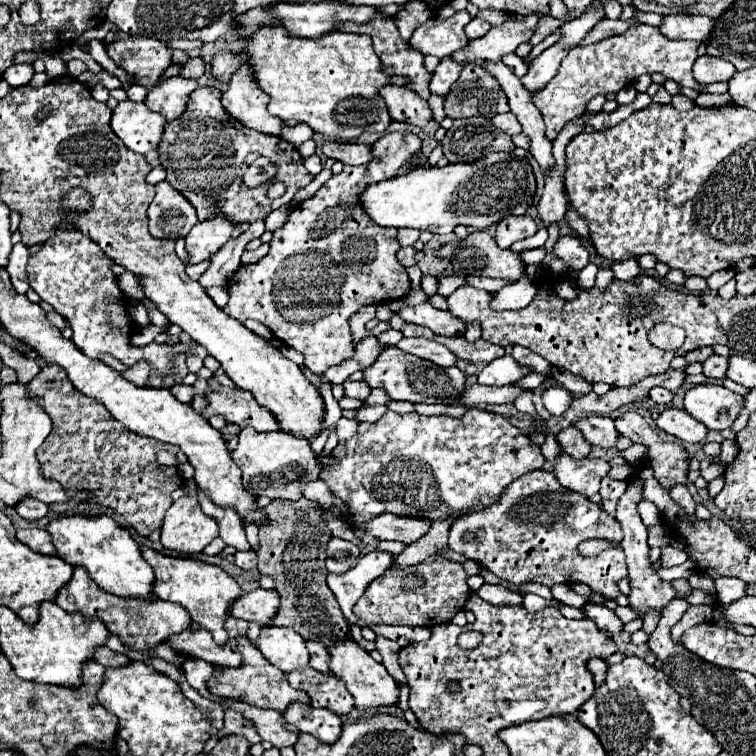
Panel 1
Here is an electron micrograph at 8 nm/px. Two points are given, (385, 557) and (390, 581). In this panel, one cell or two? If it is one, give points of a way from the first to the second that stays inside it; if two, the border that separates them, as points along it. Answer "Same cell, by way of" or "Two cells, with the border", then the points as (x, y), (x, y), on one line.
Two cells, with the border (367, 625), (366, 621), (362, 621), (353, 612), (353, 608), (357, 600), (368, 589), (369, 584), (378, 577), (381, 577), (387, 568), (396, 563)

